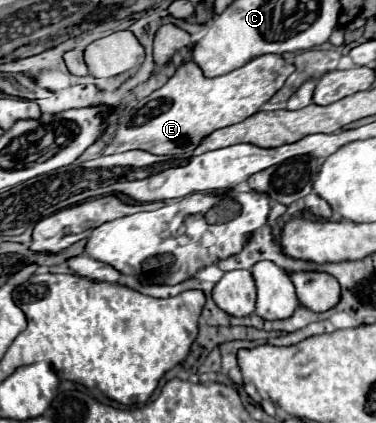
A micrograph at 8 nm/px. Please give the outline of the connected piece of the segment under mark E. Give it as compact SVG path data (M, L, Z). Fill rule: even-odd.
M261 55L227 75L209 79L197 63L189 61L181 65L161 89L137 101L137 105L125 113L113 135L113 143L107 145L103 155L131 149L141 149L153 155L193 155L195 147L213 131L255 115L261 105L283 87L293 71L295 65L287 63L281 55Z

